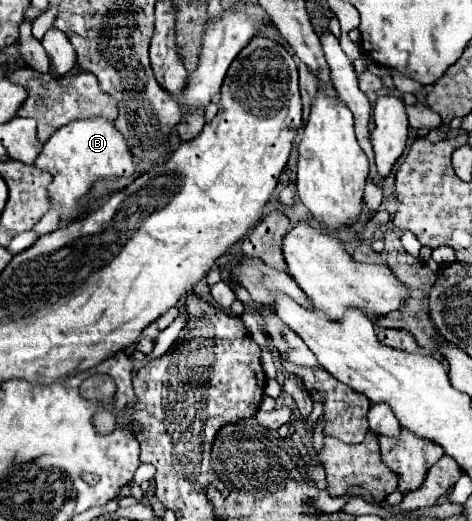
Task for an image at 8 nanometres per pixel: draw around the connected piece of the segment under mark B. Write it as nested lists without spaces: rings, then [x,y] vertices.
[[[91,117],[71,121],[59,127],[43,145],[35,165],[53,175],[53,183],[49,185],[49,197],[55,203],[61,203],[61,217],[67,217],[71,209],[75,209],[79,197],[91,189],[93,181],[99,177],[115,177],[123,173],[133,173],[133,153],[123,137],[123,133],[113,125],[113,121],[105,117]]]

